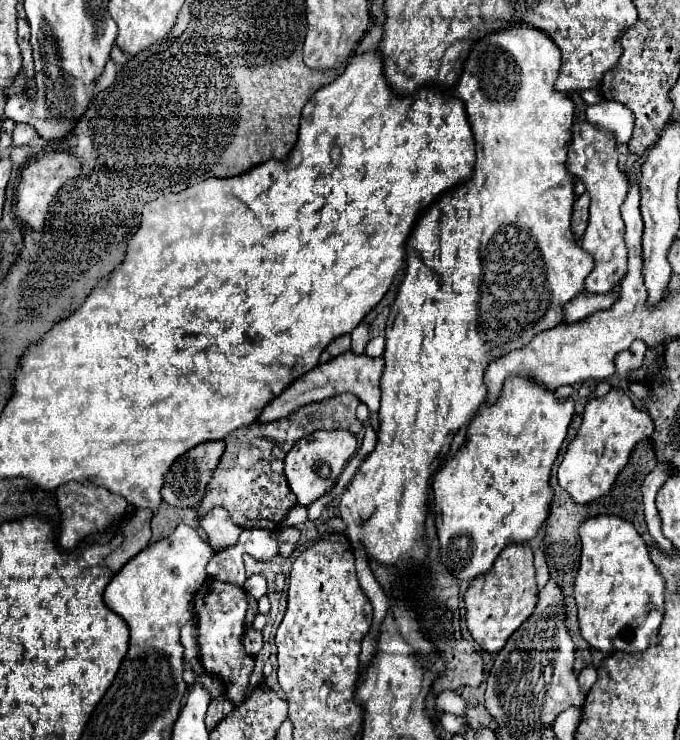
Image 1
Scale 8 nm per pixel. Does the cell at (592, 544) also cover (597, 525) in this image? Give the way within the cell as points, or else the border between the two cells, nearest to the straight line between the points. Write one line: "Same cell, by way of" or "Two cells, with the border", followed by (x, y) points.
Same cell, by way of (585, 536)

